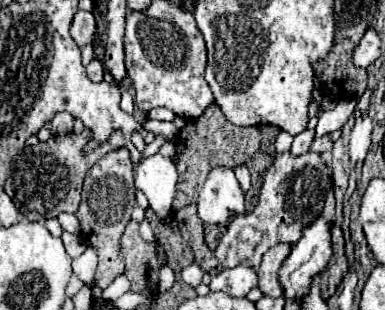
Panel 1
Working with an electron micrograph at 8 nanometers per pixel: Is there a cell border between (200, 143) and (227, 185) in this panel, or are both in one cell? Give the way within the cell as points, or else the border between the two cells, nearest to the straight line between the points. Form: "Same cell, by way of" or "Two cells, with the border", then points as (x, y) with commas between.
Two cells, with the border (197, 204), (197, 198), (199, 197), (202, 187), (204, 186), (206, 177), (215, 166), (220, 165), (221, 167), (229, 167), (234, 170)

